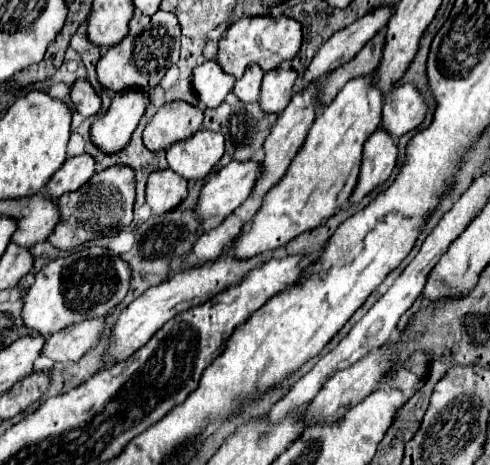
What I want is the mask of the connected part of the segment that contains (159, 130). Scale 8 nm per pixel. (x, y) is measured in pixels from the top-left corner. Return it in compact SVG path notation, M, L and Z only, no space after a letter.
M182 100L164 104L144 130L146 148L156 152L166 150L178 140L186 140L188 136L200 130L204 120L202 116L204 110L200 106L192 106Z

